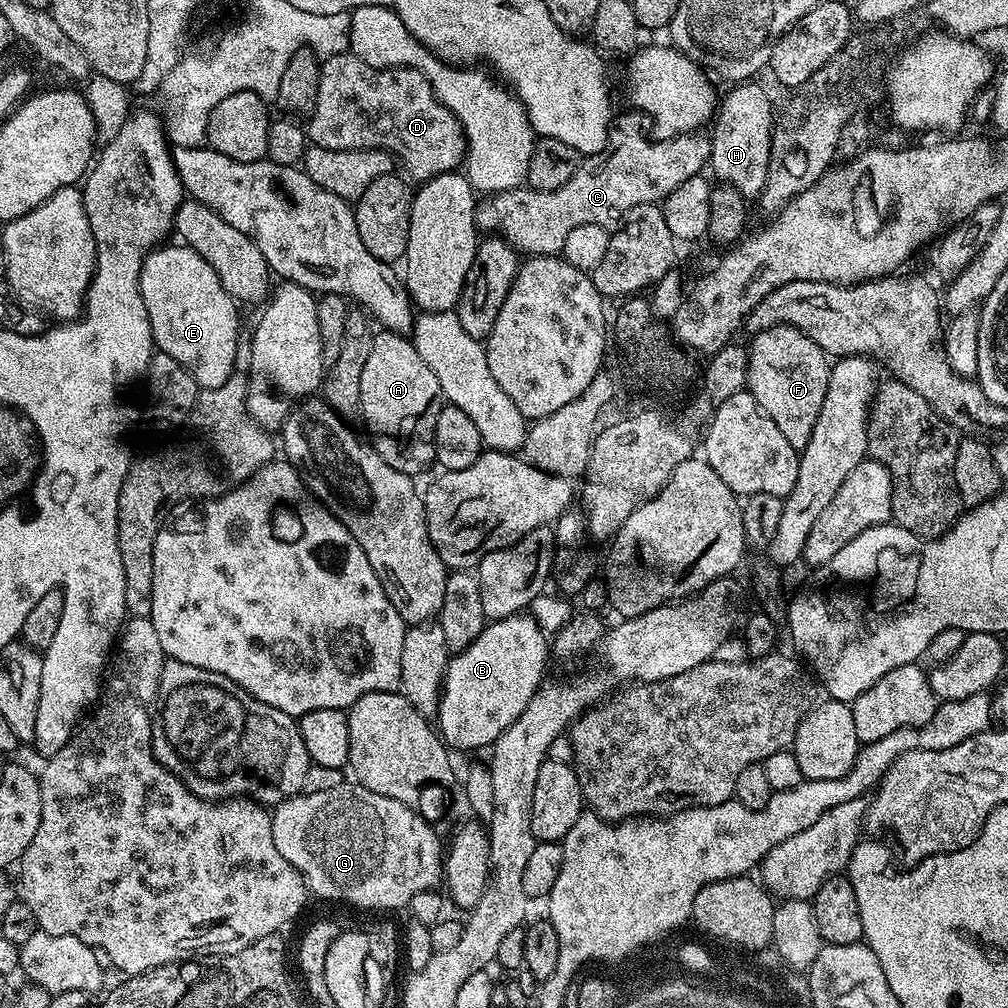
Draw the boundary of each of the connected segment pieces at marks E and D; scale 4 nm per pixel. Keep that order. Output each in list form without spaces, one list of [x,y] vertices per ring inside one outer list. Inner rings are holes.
[[[176,243],[153,248],[142,266],[140,289],[142,302],[146,302],[146,314],[150,318],[152,343],[185,368],[201,389],[217,388],[222,386],[222,382],[226,382],[226,378],[230,378],[236,368],[236,351],[242,338],[240,316],[236,313],[238,304],[224,289],[222,282],[218,282],[218,274],[214,274],[210,262],[206,262],[202,254],[183,243]]]
[[[350,50],[321,63],[318,102],[306,131],[315,147],[326,150],[386,150],[416,182],[457,171],[468,154],[468,139],[462,126],[437,100],[421,72],[412,68],[375,68]]]

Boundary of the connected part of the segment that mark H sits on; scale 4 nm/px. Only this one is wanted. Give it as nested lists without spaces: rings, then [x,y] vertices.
[[[755,81],[737,83],[724,98],[721,99],[714,117],[714,132],[710,134],[711,154],[709,167],[718,176],[721,183],[734,186],[745,199],[754,200],[768,184],[770,150],[772,149],[772,129],[774,127],[774,112],[767,92]]]

